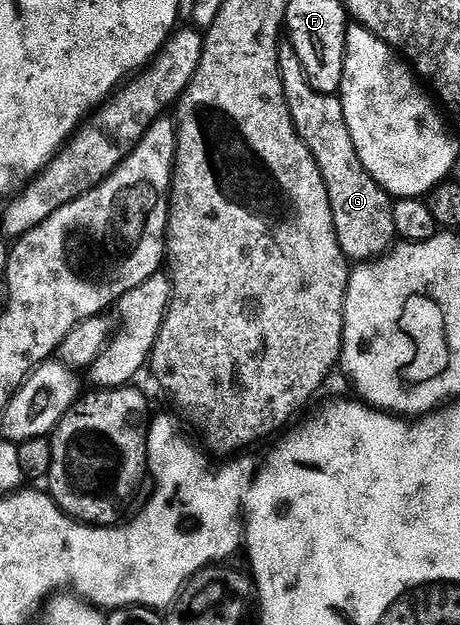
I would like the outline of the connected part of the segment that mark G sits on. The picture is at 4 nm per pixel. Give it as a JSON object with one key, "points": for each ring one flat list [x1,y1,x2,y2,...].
{"points":[[286,64,283,69,285,94,289,97,297,131,313,152,325,186,329,188,337,237,341,240,343,251,353,263,381,259,394,248,393,240,397,241,399,237,393,214,394,198,366,171,347,121,344,100,313,88,300,64,292,64]]}

